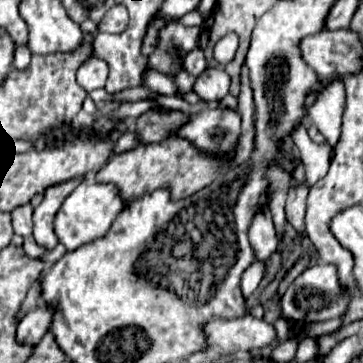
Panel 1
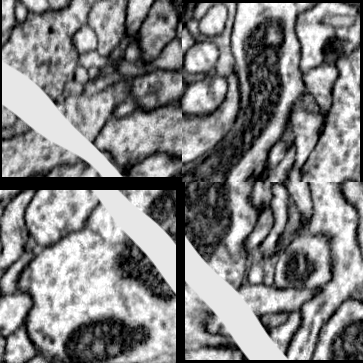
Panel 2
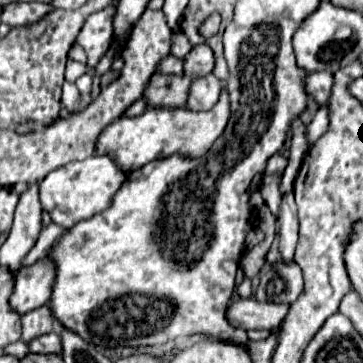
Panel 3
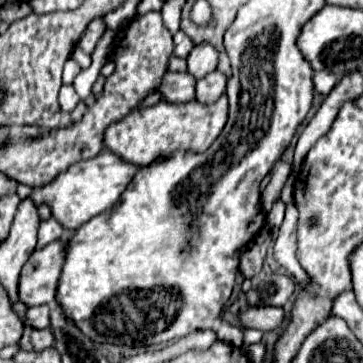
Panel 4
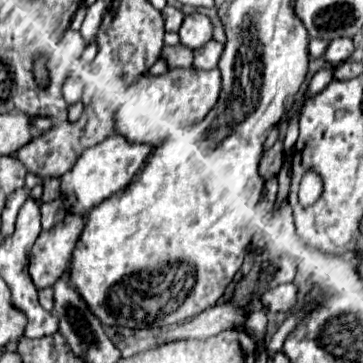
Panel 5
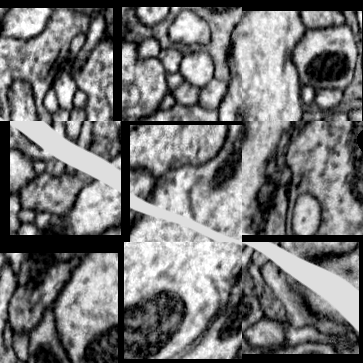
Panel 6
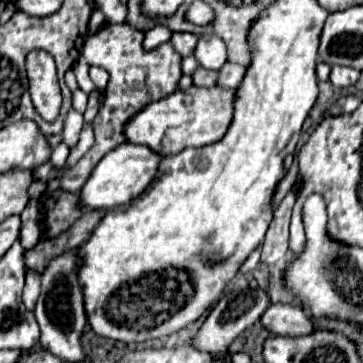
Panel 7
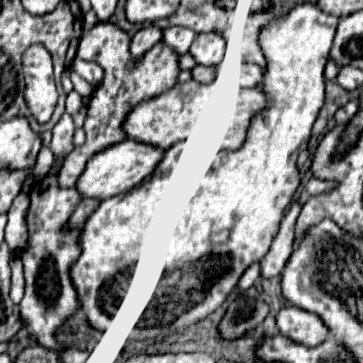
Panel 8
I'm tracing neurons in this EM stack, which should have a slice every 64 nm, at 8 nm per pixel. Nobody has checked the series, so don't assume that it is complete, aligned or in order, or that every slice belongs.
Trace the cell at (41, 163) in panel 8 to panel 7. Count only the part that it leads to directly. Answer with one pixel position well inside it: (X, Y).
(60, 155)

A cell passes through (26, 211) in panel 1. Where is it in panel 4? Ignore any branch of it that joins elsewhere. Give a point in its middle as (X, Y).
(8, 205)

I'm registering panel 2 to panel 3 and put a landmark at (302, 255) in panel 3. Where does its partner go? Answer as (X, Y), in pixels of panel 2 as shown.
(318, 238)

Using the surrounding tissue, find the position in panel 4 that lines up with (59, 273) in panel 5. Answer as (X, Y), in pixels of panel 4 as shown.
(51, 286)

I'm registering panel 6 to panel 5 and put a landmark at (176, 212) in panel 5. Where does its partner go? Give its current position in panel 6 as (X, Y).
(161, 249)

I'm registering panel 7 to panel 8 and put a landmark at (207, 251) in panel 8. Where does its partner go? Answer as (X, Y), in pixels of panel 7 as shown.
(199, 248)

